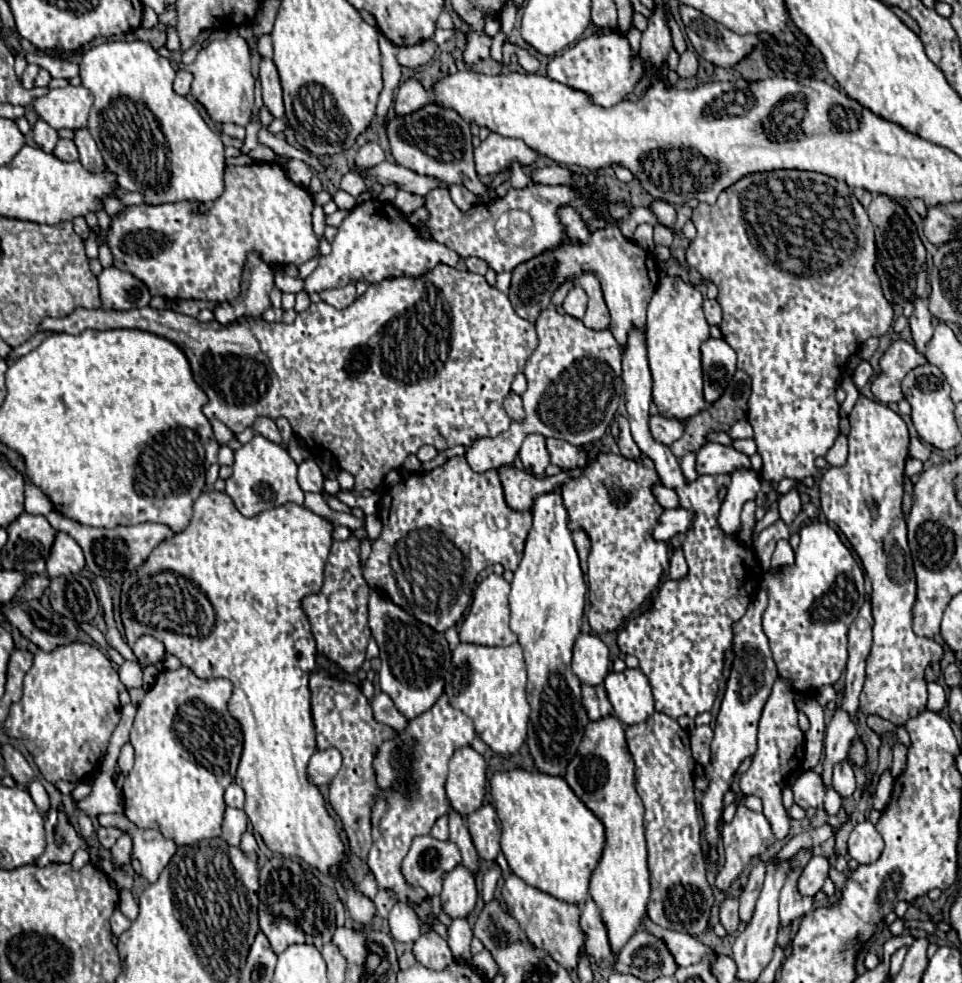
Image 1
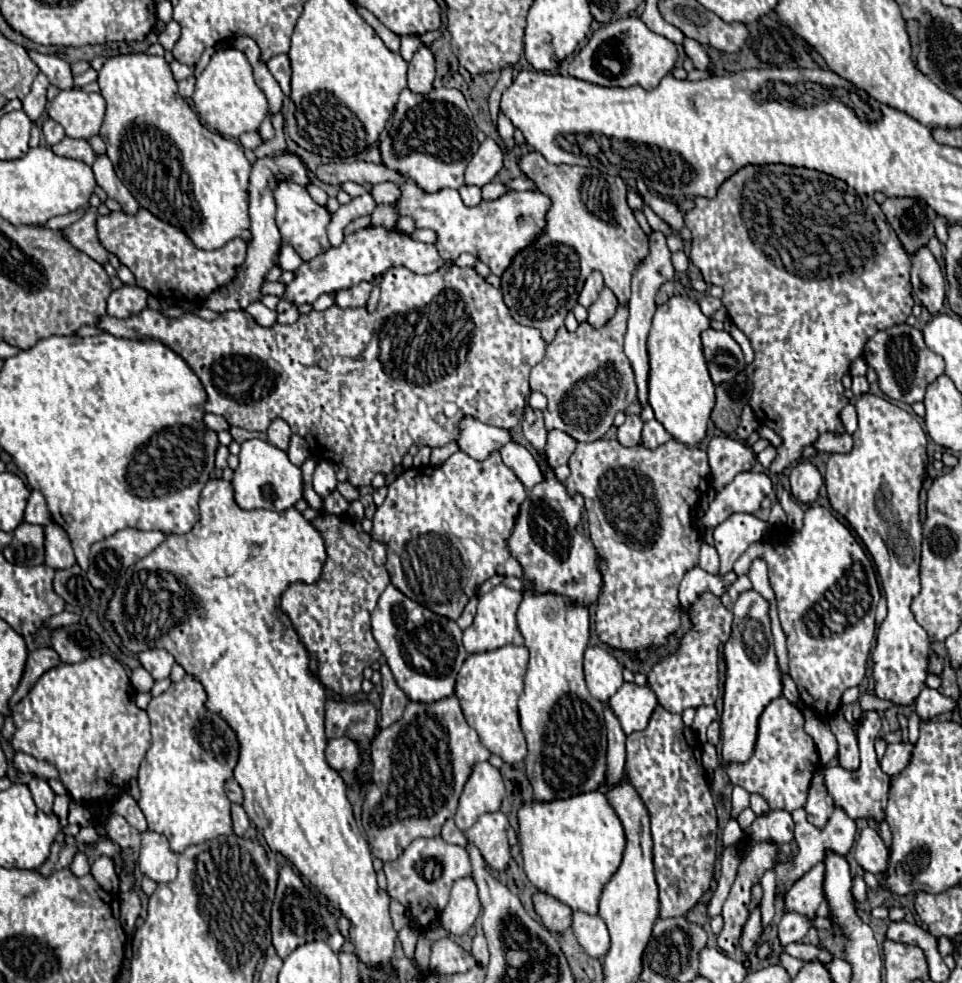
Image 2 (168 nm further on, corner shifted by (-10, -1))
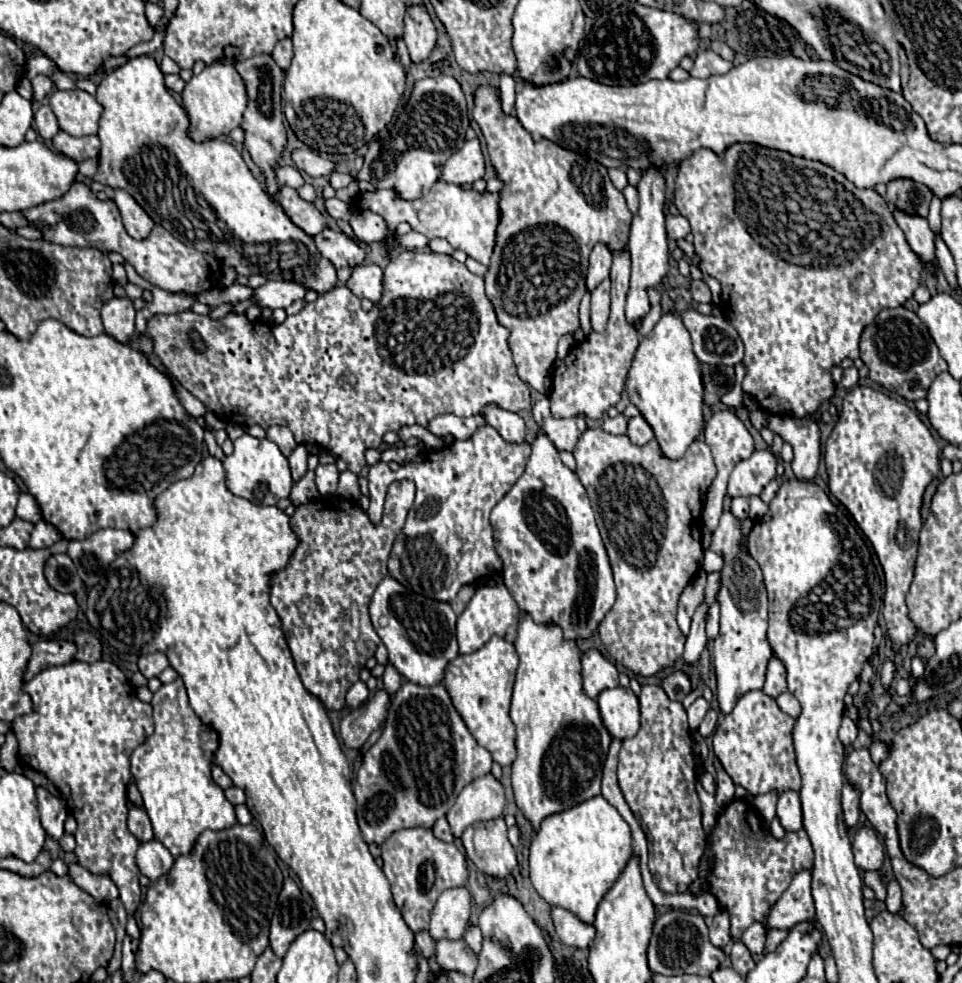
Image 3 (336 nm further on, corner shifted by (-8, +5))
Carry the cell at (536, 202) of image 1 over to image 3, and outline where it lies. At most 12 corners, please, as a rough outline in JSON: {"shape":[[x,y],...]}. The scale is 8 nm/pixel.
{"shape":[[437,182],[419,200],[363,192],[359,210],[489,266],[497,194]]}

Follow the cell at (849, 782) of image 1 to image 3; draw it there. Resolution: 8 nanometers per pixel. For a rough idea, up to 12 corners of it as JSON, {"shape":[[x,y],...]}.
{"shape":[[843,716],[839,740],[845,746],[857,740],[857,724]]}

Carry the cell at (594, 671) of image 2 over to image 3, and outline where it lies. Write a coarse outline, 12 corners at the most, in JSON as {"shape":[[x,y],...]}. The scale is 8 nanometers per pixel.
{"shape":[[599,650],[581,658],[583,692],[597,698],[619,684],[617,668]]}

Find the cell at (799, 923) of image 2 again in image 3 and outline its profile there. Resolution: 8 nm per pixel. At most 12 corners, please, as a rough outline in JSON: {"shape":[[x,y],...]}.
{"shape":[[767,930],[765,954],[773,952],[787,930]]}

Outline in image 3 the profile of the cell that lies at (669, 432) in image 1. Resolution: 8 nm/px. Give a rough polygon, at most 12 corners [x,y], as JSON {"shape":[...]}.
{"shape":[[641,416],[629,418],[627,436],[643,446],[653,440],[653,430]]}

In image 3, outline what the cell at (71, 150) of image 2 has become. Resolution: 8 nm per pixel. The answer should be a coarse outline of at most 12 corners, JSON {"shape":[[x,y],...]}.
{"shape":[[59,130],[53,148],[81,162],[97,158],[99,138]]}

